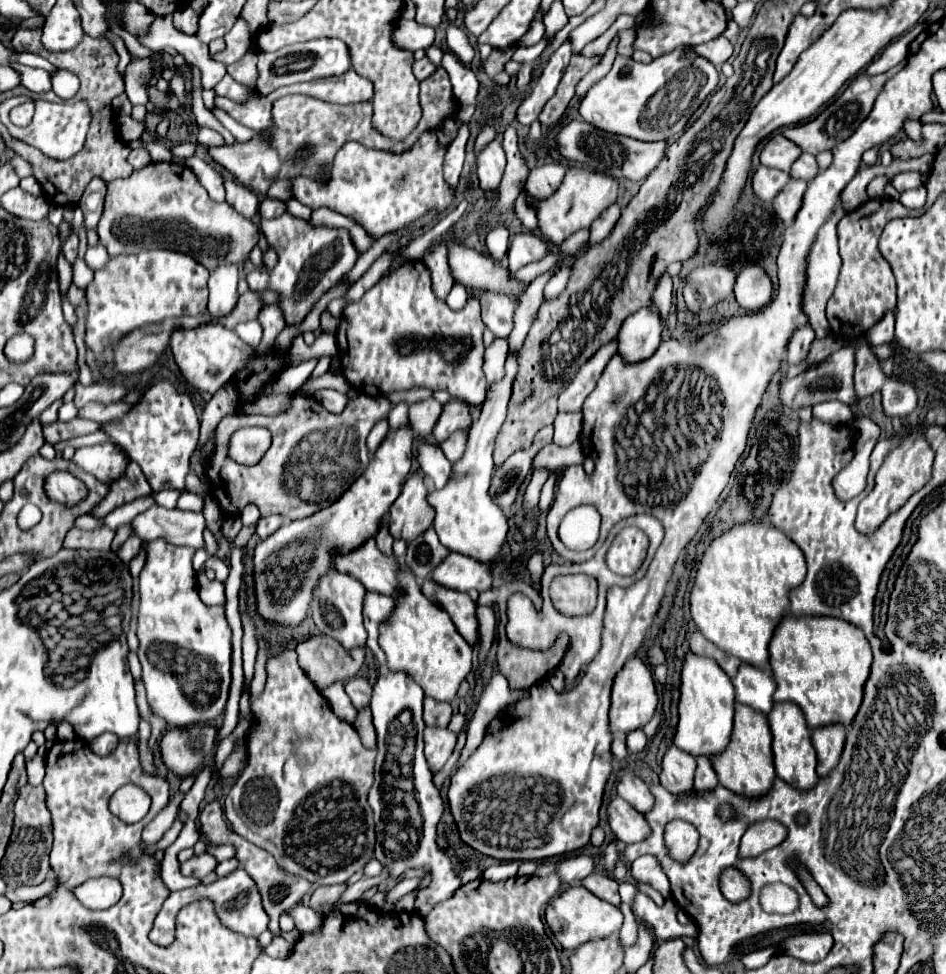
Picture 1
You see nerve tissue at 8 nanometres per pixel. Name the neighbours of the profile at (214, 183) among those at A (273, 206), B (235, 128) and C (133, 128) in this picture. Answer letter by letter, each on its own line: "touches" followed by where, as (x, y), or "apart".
A: apart
B: apart
C: apart

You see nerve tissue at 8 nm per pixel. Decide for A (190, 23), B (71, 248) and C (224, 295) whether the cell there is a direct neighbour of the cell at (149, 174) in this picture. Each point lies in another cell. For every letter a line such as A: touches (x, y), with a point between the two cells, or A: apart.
A: apart
B: apart
C: touches (224, 264)

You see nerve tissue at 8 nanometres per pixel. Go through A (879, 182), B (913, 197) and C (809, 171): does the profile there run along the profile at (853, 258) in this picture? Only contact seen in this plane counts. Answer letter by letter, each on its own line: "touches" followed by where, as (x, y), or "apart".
A: touches (876, 197)
B: touches (902, 204)
C: apart

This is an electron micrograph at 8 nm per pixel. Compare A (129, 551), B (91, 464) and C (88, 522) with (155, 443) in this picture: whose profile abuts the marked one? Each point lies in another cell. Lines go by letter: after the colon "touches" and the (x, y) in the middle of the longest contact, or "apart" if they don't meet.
A: apart
B: touches (123, 449)
C: apart

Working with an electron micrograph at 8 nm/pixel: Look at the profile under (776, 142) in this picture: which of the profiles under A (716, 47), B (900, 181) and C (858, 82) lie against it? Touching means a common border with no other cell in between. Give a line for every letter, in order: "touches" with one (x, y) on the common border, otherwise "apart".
A: apart
B: apart
C: touches (791, 140)

